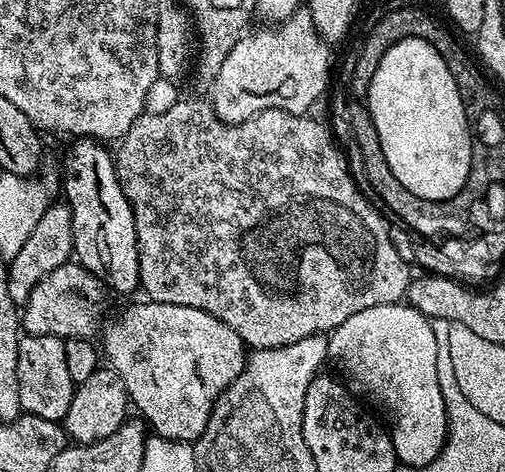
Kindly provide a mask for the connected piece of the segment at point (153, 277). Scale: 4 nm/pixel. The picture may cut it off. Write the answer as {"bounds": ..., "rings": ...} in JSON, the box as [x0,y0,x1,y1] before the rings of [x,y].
{"bounds":[114,98,412,349],"rings":[[[205,98],[182,99],[163,111],[152,111],[142,114],[134,122],[132,129],[128,129],[128,133],[117,144],[118,151],[114,155],[118,180],[132,205],[132,217],[136,221],[140,261],[138,282],[141,290],[146,290],[145,298],[149,302],[204,309],[204,313],[212,313],[212,317],[236,329],[247,348],[272,349],[292,345],[304,337],[329,333],[348,321],[352,313],[372,309],[372,305],[405,300],[412,278],[411,264],[404,255],[402,260],[402,255],[390,236],[390,227],[386,224],[387,216],[371,200],[364,198],[354,184],[354,179],[350,176],[350,166],[346,164],[346,156],[342,154],[341,147],[323,120],[321,123],[318,119],[310,119],[309,114],[293,115],[276,110],[261,111],[243,123],[225,123],[220,121],[220,117],[214,112],[214,106]]]}

